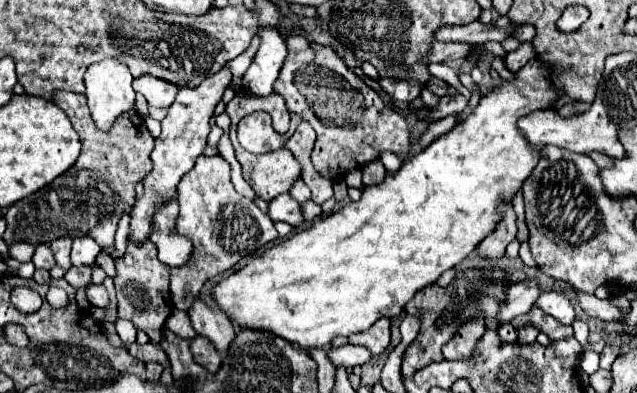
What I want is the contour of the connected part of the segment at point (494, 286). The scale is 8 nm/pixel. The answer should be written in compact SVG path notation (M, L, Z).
M462 270L456 274L456 278L446 286L432 284L430 288L424 288L418 292L408 304L406 314L420 318L420 332L416 340L406 348L404 362L402 362L402 376L414 376L418 370L432 362L442 362L442 346L454 338L458 328L472 320L474 316L482 314L486 330L498 328L498 312L502 302L506 300L506 292L510 288L506 280L506 270Z

